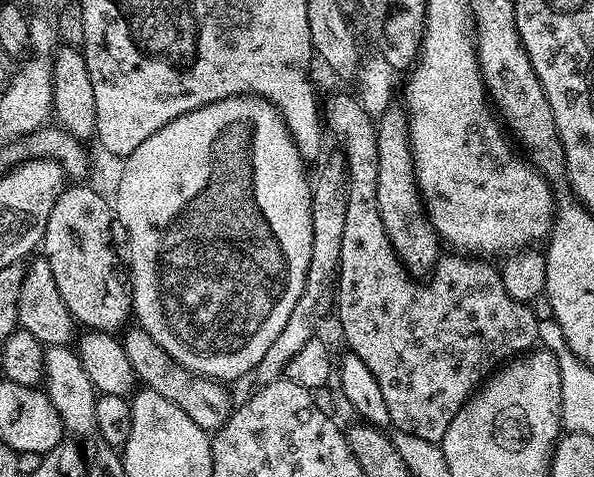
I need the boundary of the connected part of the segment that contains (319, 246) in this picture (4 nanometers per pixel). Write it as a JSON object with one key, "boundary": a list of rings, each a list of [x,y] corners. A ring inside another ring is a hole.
{"boundary":[[[328,154],[322,160],[323,168],[319,176],[314,176],[311,189],[312,252],[309,253],[309,269],[305,273],[305,289],[285,321],[285,329],[277,333],[273,345],[265,352],[265,357],[257,361],[253,372],[256,384],[272,383],[286,372],[289,361],[306,343],[316,338],[319,326],[327,314],[332,314],[339,286],[339,266],[341,265],[341,237],[345,234],[345,209],[347,208],[347,163],[342,154]],[[327,159],[327,160],[326,160]]]}

